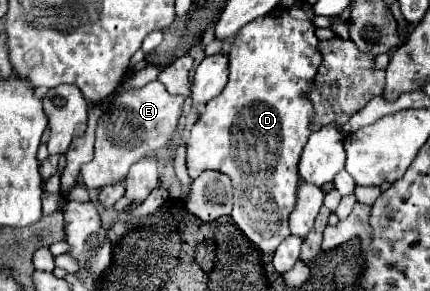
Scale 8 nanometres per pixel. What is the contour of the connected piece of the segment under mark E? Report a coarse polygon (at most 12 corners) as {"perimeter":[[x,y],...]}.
{"perimeter":[[160,81],[128,89],[98,119],[88,189],[122,183],[168,147],[186,97]]}

